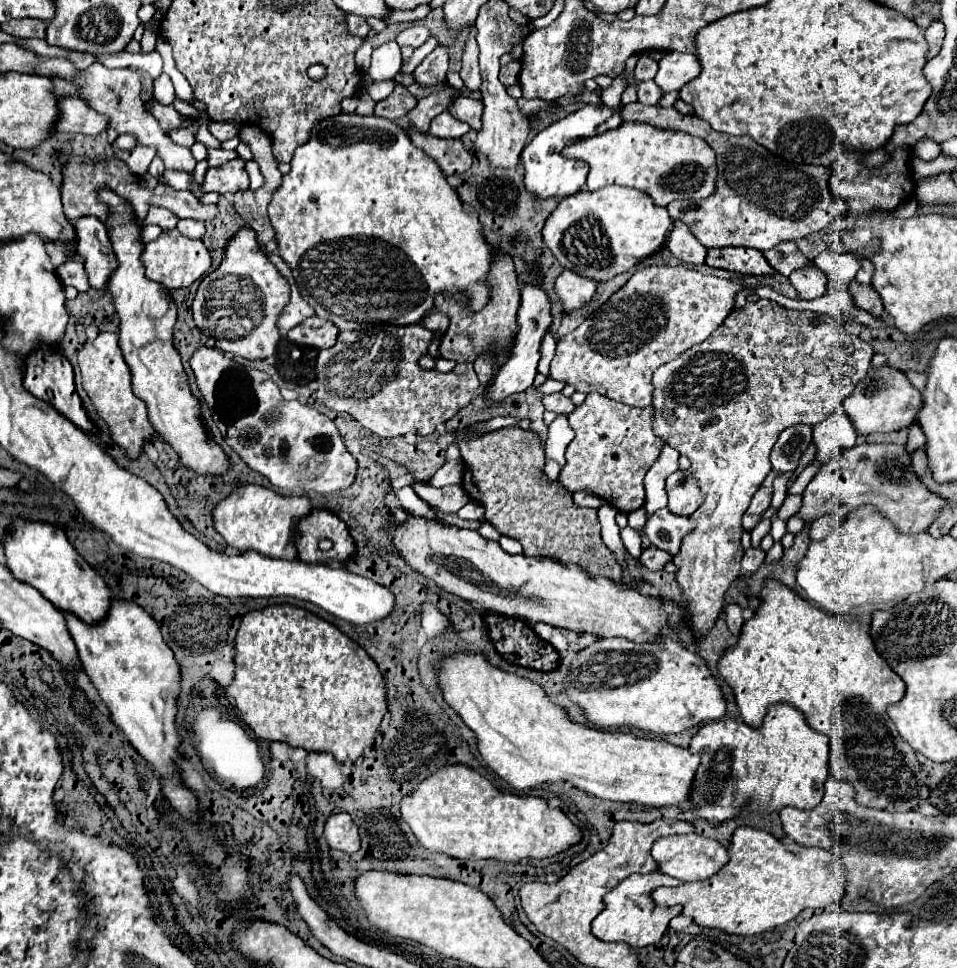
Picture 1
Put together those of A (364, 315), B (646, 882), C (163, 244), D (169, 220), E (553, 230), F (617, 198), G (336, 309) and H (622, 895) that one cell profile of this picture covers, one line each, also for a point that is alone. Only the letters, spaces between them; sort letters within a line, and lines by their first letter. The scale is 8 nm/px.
A G
B H
C
D
E F

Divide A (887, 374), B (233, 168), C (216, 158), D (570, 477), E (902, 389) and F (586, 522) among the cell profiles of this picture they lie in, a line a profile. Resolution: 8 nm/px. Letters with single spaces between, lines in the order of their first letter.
A E
B
C
D
F

